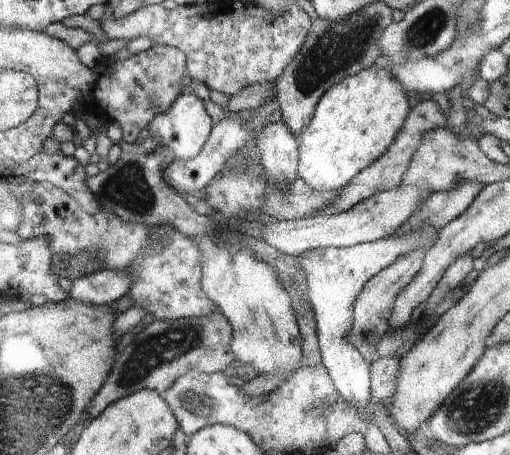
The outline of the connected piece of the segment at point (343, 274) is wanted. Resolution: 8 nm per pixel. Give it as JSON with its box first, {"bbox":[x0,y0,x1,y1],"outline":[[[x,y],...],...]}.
{"bbox":[296,227,433,406],"outline":[[[431,227],[409,229],[401,235],[379,239],[374,242],[363,242],[342,248],[317,247],[301,253],[296,259],[305,278],[307,299],[314,313],[318,333],[318,346],[323,367],[328,369],[340,395],[350,406],[367,405],[371,401],[371,377],[369,365],[359,355],[359,351],[345,339],[351,323],[353,323],[353,303],[364,290],[369,279],[379,274],[385,267],[395,263],[397,259],[425,250],[429,239],[433,238]]]}

